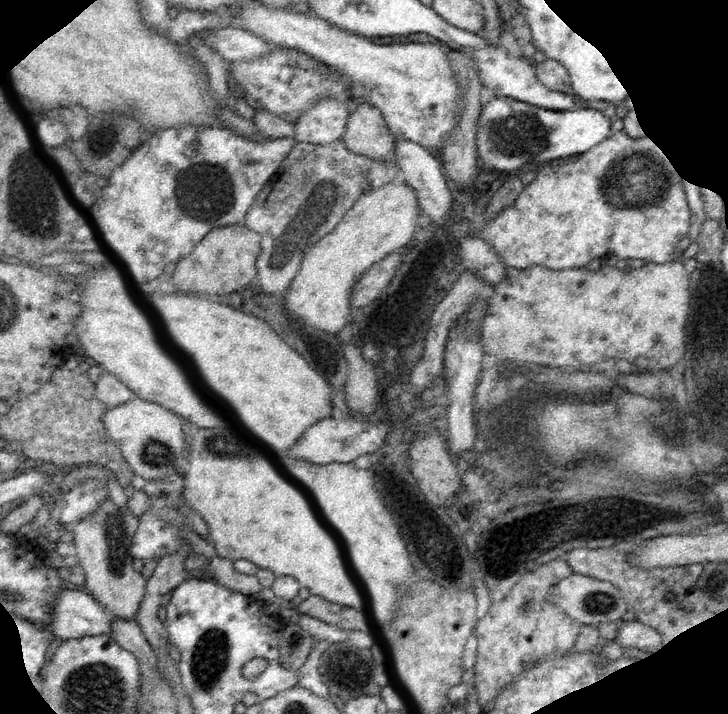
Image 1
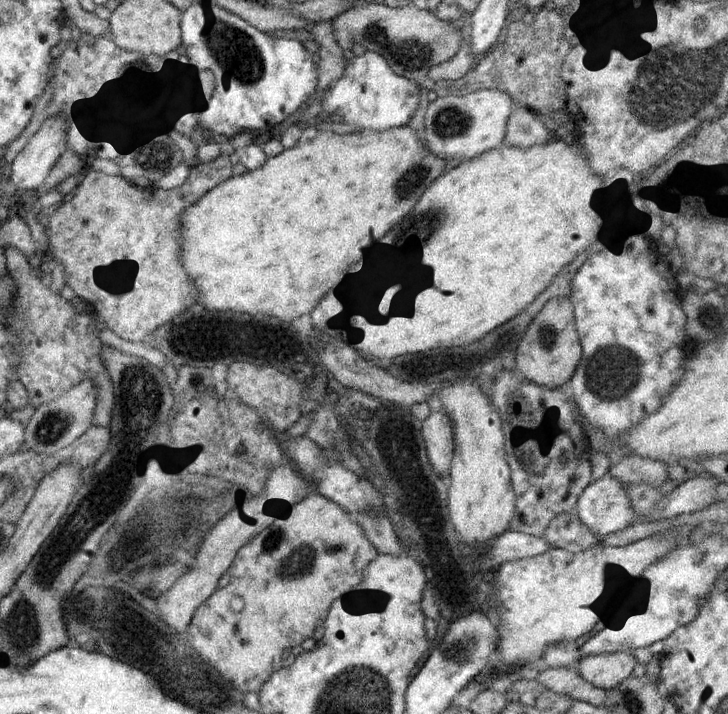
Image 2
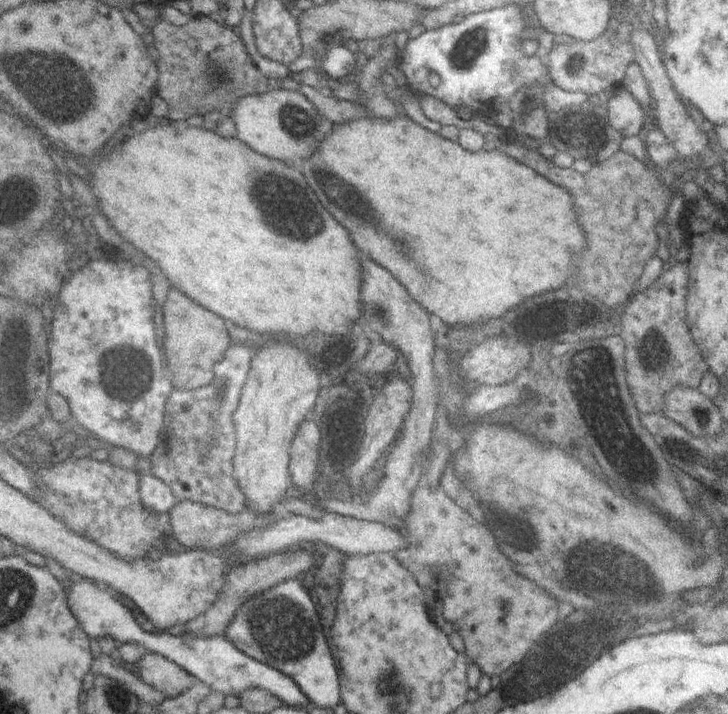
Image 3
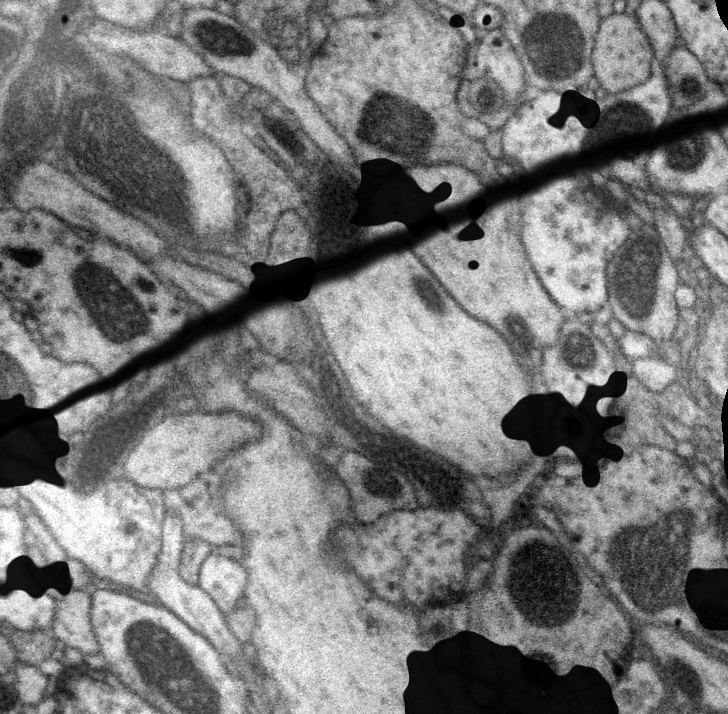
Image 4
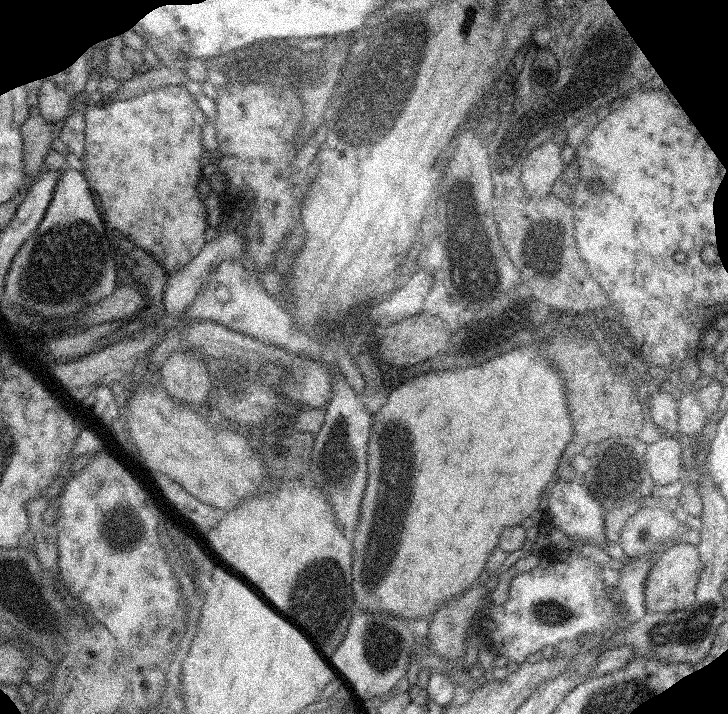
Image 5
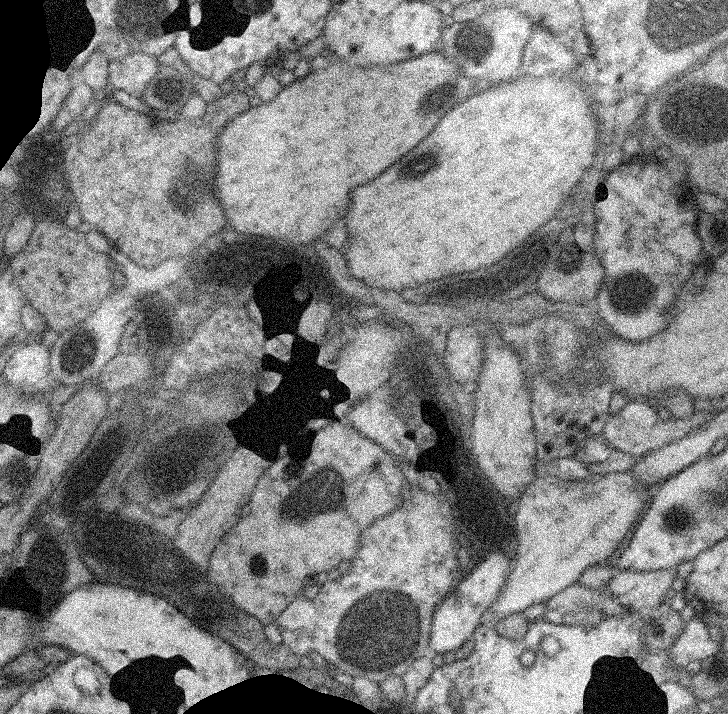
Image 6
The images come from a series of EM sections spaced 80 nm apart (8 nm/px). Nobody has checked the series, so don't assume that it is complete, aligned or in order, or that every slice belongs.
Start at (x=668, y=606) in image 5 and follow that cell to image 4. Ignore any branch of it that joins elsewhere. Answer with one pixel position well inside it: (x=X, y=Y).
(x=622, y=56)

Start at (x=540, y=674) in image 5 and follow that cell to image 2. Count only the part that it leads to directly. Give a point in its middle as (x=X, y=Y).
(x=412, y=41)

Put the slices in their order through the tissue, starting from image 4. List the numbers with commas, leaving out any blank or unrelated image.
4, 6, 2, 1, 3, 5

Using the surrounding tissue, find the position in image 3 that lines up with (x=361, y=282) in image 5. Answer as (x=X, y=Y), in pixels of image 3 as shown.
(x=493, y=436)

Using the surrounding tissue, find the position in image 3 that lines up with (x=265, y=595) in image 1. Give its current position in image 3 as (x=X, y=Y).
(x=468, y=121)

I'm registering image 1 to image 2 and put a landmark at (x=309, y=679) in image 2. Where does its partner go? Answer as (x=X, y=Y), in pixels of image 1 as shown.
(x=643, y=236)

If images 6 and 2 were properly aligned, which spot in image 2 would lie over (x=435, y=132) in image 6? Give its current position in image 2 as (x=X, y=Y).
(x=418, y=207)

